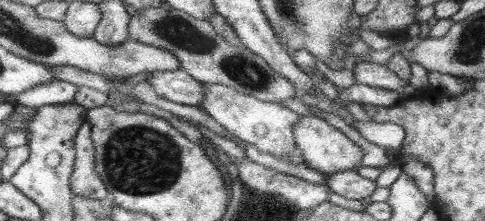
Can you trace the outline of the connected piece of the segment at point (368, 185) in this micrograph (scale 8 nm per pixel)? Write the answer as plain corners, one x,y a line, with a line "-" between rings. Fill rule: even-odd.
352,170
329,176
327,186
337,195
342,195
346,199
358,200
369,199
377,188
375,181
366,179

